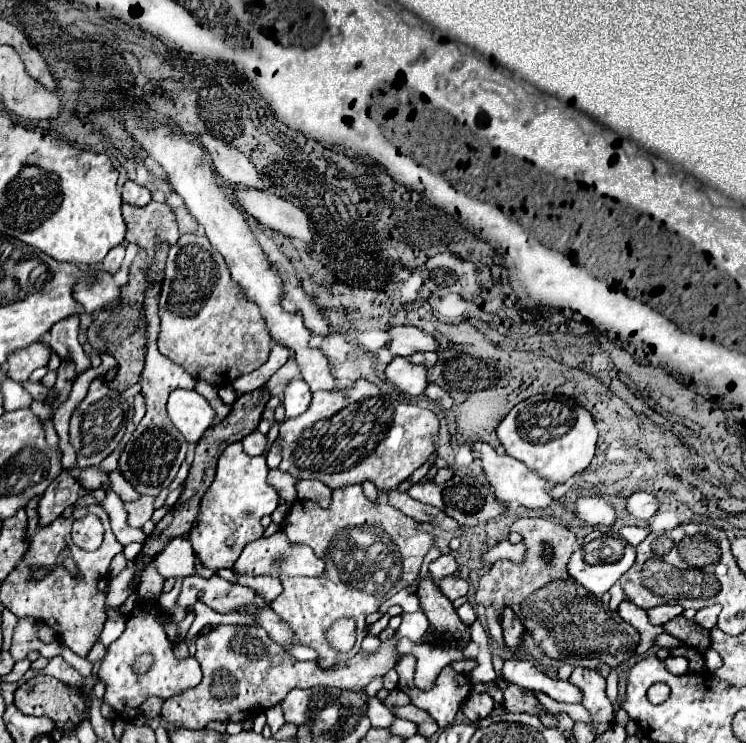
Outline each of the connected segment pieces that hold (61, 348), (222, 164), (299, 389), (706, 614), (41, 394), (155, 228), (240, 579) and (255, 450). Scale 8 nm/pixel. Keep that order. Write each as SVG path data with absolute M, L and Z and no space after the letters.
M72 315L68 319L62 319L52 325L48 331L48 343L50 347L64 359L64 355L72 355L72 361L76 363L76 371L86 371L90 367L88 355L82 351L82 345L78 343L78 315Z
M198 135L198 141L210 155L212 167L216 169L218 177L222 177L228 183L240 183L242 187L266 189L260 181L260 173L244 153L212 135Z
M292 379L288 381L288 385L284 387L284 409L286 409L286 417L296 417L300 413L304 413L308 409L310 403L310 387L304 379Z
M710 605L710 607L704 607L704 609L700 609L698 613L696 613L696 617L694 617L694 621L700 625L700 627L704 627L704 629L712 629L712 627L716 627L716 621L718 621L718 615L720 615L720 605Z
M26 381L23 383L23 386L32 395L34 400L44 401L48 398L49 389L44 387L41 382L31 383Z
M150 201L144 207L136 205L122 205L122 215L128 225L126 241L136 243L138 247L154 253L160 249L160 241L174 245L178 241L178 225L172 209L166 203Z
M232 570L237 583L240 585L246 585L250 589L254 589L258 595L264 595L266 601L270 603L272 599L278 597L278 593L282 591L280 583L276 577L270 577L270 575L260 575L260 577L246 577L246 575L236 575L236 572Z
M254 431L242 441L242 445L246 455L262 455L266 449L266 437L260 431Z

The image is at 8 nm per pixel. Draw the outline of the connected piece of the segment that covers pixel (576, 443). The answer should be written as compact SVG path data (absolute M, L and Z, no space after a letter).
M536 395L518 403L498 425L498 439L506 453L524 465L528 465L542 479L558 485L566 483L570 477L582 473L596 449L598 431L592 415L568 397L548 399L546 395Z

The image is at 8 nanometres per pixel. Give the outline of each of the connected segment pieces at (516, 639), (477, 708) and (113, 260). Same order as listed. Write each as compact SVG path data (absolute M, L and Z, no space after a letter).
M504 611L504 621L502 621L502 629L504 629L504 641L506 641L506 649L508 651L520 651L520 639L524 635L524 625L522 621L510 611Z
M468 695L468 699L462 703L462 713L474 723L474 721L480 721L484 717L488 717L494 709L494 701L490 695Z
M124 245L120 247L114 247L102 261L102 269L108 271L108 273L116 273L122 265L122 259L124 259Z

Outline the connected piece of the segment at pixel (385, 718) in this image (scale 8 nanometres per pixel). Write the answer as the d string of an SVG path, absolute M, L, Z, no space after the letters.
M370 697L368 701L366 701L366 705L368 705L368 719L370 719L372 727L388 727L392 721L394 721L394 713L390 713L376 697Z

